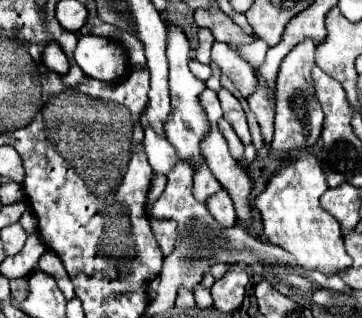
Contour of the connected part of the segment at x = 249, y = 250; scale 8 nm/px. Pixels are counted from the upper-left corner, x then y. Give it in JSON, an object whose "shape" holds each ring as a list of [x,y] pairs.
{"shape":[[[176,162],[168,174],[168,186],[152,208],[154,218],[166,218],[178,222],[178,244],[174,248],[174,258],[178,260],[206,260],[222,264],[276,264],[276,266],[297,265],[296,259],[280,246],[260,242],[246,232],[244,226],[222,228],[208,208],[194,200],[192,196],[192,168],[186,162]]]}

